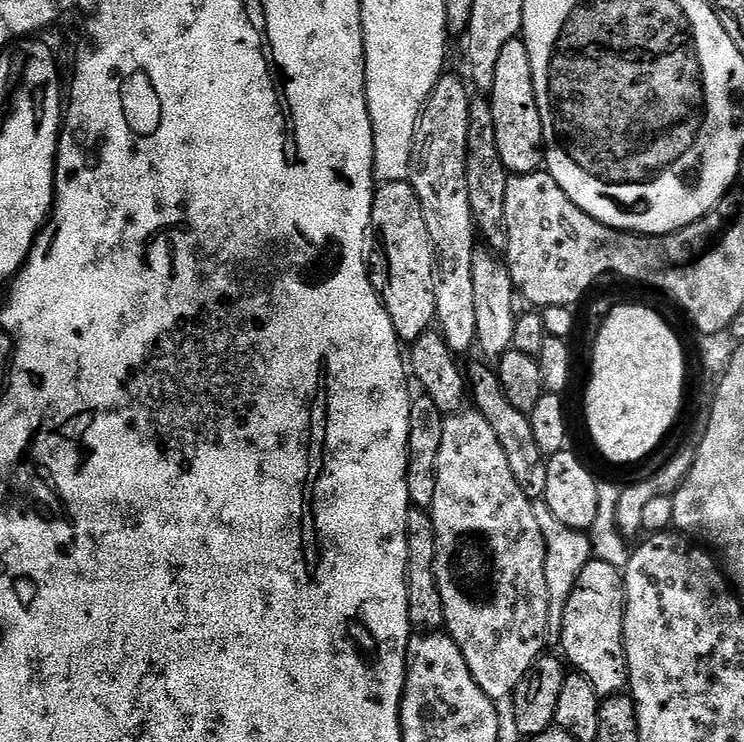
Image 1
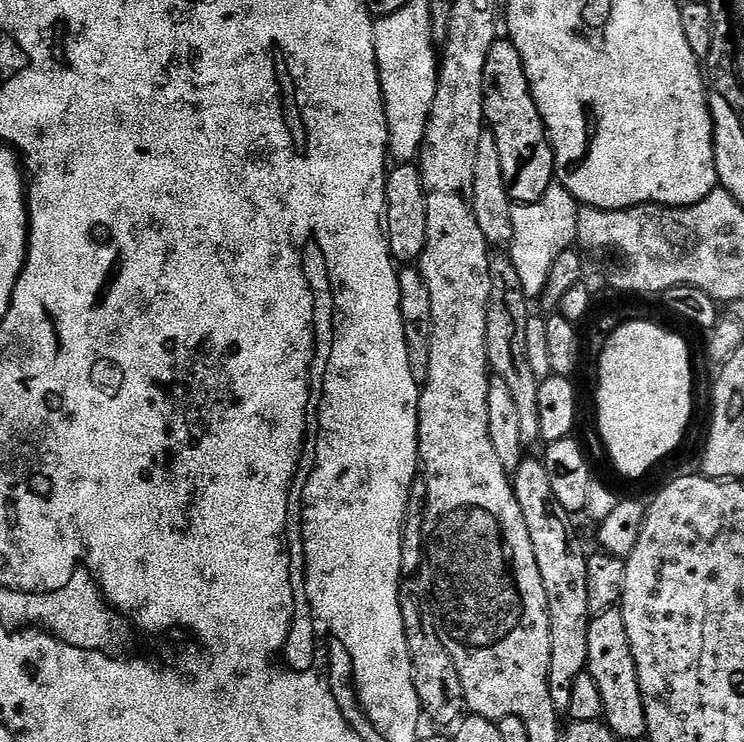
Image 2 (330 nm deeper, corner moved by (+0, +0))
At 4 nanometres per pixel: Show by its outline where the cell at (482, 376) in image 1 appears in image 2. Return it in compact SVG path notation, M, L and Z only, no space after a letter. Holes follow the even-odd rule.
M525 458L511 477L512 489L518 506L522 506L522 518L526 518L526 530L530 530L530 542L534 542L534 558L538 558L538 570L542 574L542 586L546 586L546 602L550 614L550 698L557 713L567 713L574 682L585 675L588 666L588 595L586 594L586 566L588 556L578 541L572 540L570 513L554 498L550 478L546 475L543 459Z

